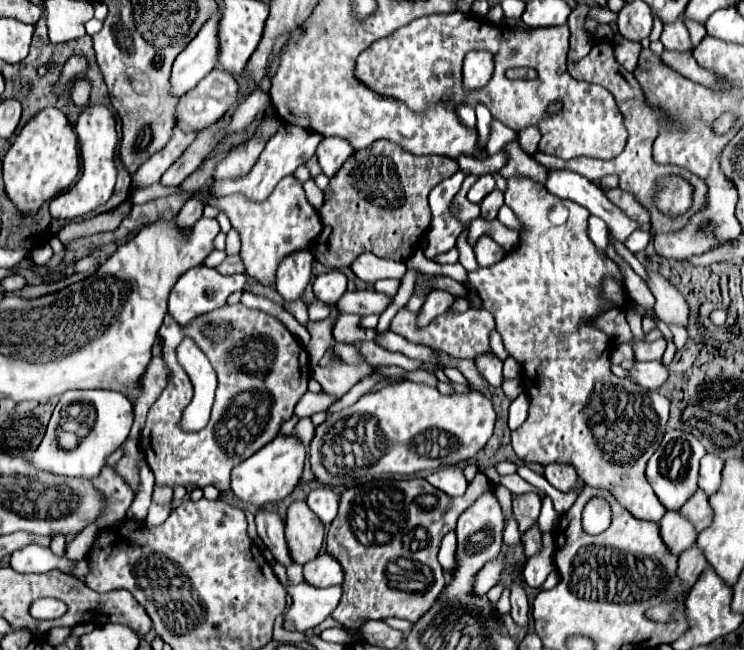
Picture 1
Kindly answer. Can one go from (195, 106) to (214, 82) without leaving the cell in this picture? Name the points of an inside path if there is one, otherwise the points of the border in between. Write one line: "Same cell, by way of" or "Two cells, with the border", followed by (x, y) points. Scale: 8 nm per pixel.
Same cell, by way of (203, 93)

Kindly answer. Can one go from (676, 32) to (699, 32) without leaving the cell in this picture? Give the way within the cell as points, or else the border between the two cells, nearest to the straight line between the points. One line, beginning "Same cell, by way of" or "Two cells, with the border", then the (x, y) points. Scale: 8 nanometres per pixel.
Two cells, with the border (681, 18), (683, 20), (683, 23), (685, 24), (685, 27), (687, 27), (688, 29), (692, 48)

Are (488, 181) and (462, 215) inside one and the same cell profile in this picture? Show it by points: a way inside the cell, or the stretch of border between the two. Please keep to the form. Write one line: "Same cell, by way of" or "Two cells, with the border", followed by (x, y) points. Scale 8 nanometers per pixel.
Two cells, with the border (478, 178), (476, 183), (469, 189), (467, 199), (473, 204), (479, 204)

